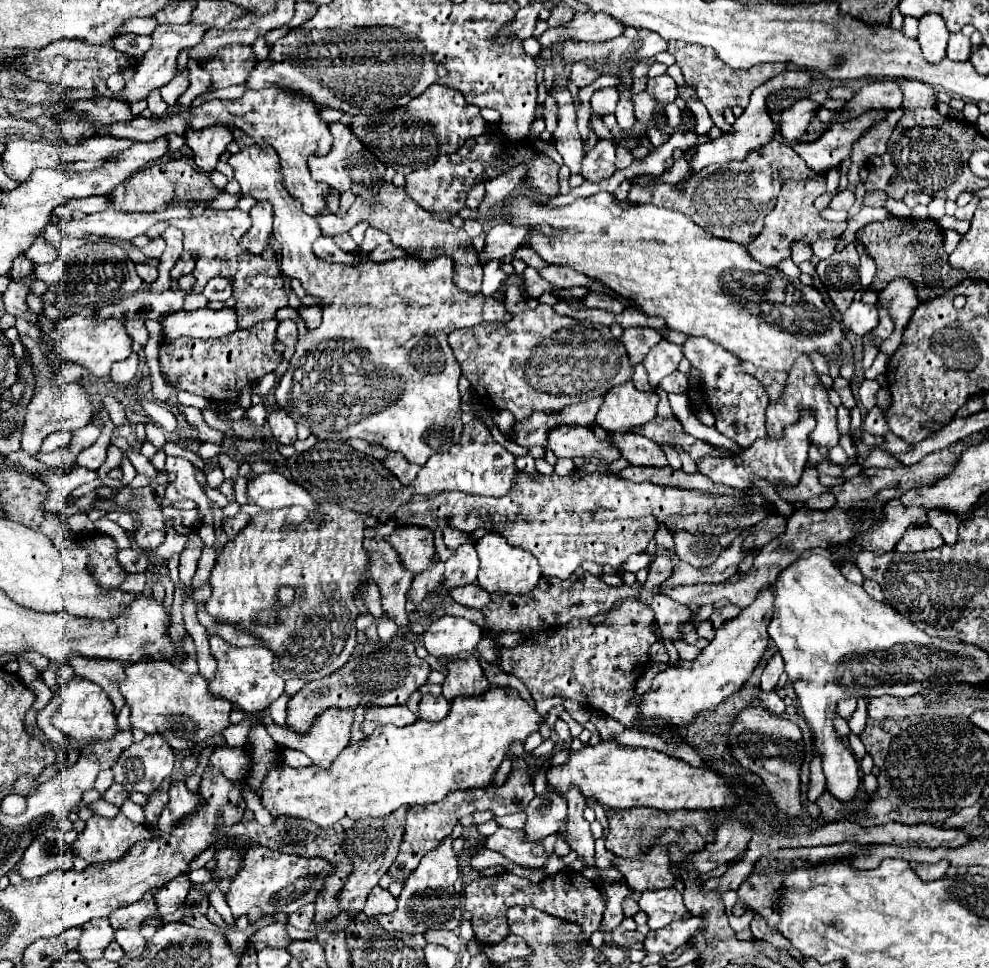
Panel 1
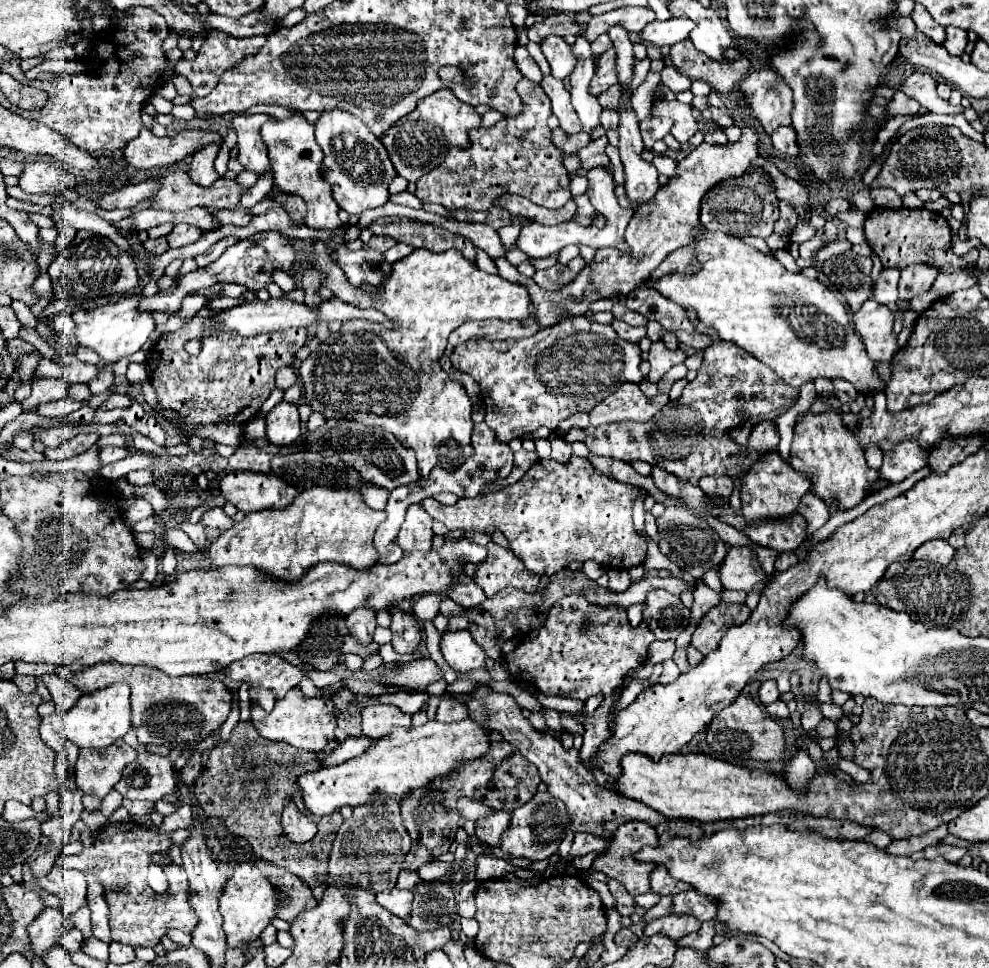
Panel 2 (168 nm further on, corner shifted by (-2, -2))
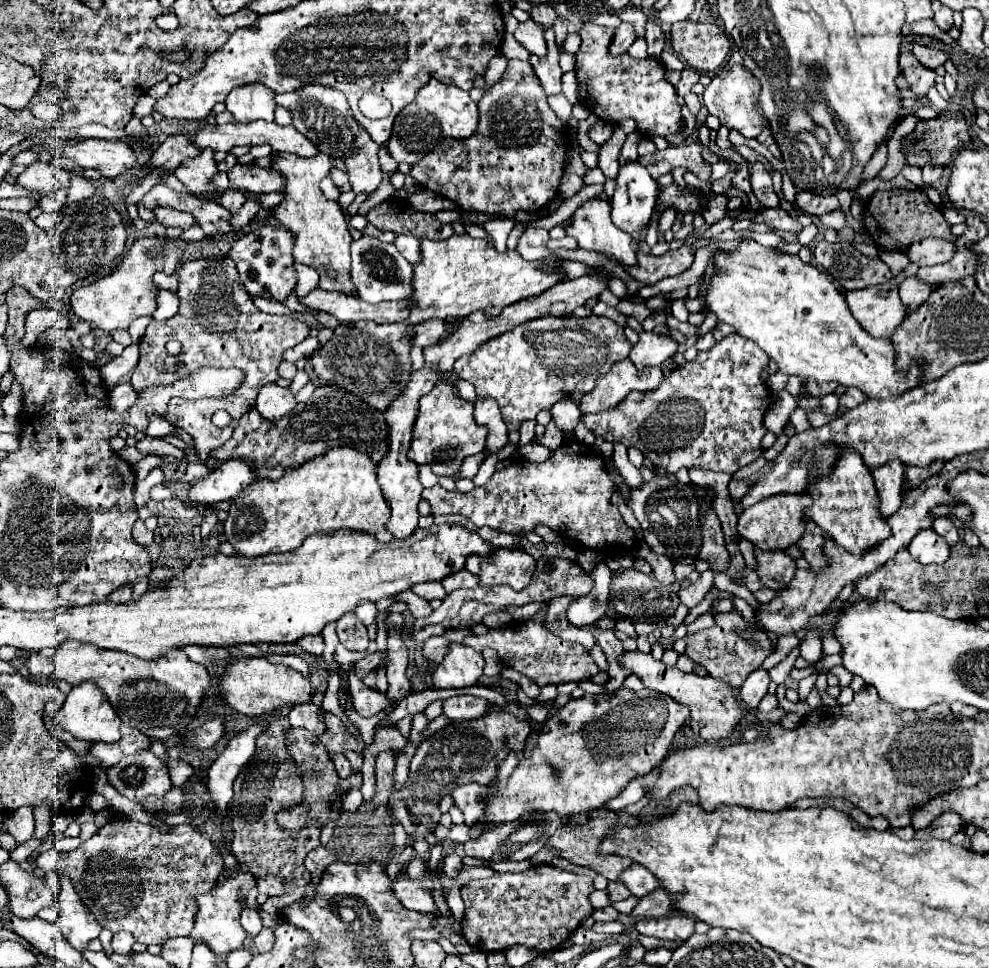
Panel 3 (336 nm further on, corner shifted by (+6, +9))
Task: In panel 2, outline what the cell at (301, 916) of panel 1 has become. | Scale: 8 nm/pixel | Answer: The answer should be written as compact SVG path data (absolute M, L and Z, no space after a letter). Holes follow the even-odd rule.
M257 860L255 864L257 864L259 870L269 876L273 886L283 886L283 890L277 894L279 900L281 900L281 904L277 908L277 918L291 922L297 916L297 912L310 910L317 905L311 889L299 876L271 864L267 860Z

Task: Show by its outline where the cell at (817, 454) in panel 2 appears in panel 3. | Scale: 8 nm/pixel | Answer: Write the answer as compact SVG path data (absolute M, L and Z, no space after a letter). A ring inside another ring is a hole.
M845 449L845 453L841 453L841 457L833 463L833 469L829 469L825 477L811 481L809 491L813 505L805 509L805 515L821 529L825 529L833 537L833 541L837 541L837 545L841 545L849 553L863 555L867 549L891 535L889 525L877 509L879 501L875 481L869 469L865 469L865 461L861 461L859 453L849 453L849 449Z

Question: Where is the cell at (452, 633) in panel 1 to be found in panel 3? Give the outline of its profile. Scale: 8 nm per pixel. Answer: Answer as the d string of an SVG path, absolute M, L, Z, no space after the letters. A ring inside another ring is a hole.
M449 643L449 651L445 659L439 663L439 667L433 673L433 683L439 689L447 687L469 687L475 685L475 681L483 675L485 659L479 651L467 647Z

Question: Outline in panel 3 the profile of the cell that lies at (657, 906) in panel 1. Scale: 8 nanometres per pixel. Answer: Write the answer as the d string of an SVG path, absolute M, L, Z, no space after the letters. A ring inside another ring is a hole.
M669 915L669 917L657 917L653 921L637 921L635 929L641 935L651 935L659 939L689 939L693 935L693 917L681 917L681 915Z

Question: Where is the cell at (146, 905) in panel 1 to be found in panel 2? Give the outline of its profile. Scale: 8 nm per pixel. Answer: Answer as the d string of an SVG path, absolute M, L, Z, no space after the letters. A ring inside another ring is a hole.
M137 822L108 823L93 842L93 848L83 848L81 854L56 858L55 865L75 868L81 872L91 872L97 876L105 890L105 900L109 908L109 928L111 938L129 946L149 946L155 948L171 928L179 928L191 934L199 924L199 918L191 906L189 884L183 868L169 864L163 872L169 876L169 888L165 894L157 894L147 884L147 868L153 854L169 856L171 844L185 844L189 838L187 830L173 830L169 834L155 834Z

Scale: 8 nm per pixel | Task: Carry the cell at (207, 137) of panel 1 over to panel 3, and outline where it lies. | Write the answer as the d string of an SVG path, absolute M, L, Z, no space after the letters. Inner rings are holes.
M203 149L201 155L181 163L173 173L191 193L217 193L215 185L211 183L211 177L217 173L211 149Z

